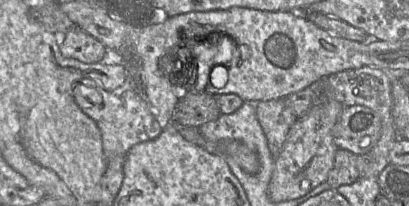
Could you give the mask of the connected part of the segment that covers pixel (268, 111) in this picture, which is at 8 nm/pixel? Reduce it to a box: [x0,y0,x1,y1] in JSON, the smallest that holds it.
[255,99,298,158]

